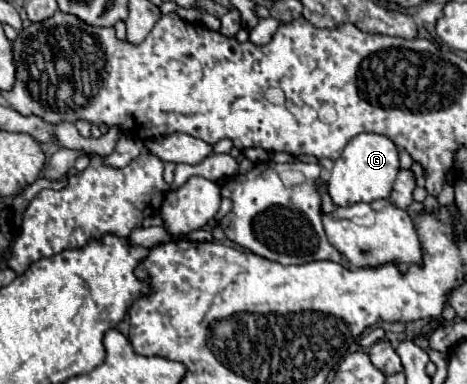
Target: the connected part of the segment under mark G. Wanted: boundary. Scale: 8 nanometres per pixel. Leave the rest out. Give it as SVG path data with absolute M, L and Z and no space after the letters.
M358 134L352 138L352 142L346 144L342 156L334 162L328 178L328 192L336 206L352 206L356 202L374 202L378 198L388 198L398 170L398 150L390 138L382 134Z

